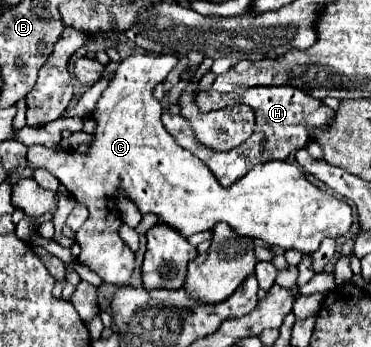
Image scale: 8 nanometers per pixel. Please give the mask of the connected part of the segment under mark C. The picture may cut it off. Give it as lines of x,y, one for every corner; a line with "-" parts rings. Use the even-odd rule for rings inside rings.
132,55
124,59
116,67
112,81
102,91
96,103
96,109
92,113
92,119
96,121
96,131
92,133
94,139
86,153
78,153
74,149
56,151
56,149
48,149
42,145
28,147
28,153
26,153
28,167
44,167
52,171
52,175
56,175
56,179
68,189
70,197
74,197
78,203
82,203
88,209
88,219
76,233
76,241
82,249
78,257
80,263
84,263
94,273
98,273
106,283
128,285
132,271
134,271
134,261
130,261
130,247
118,235
118,229
120,229
118,223
122,223
120,213
116,209
118,193
128,197
142,215
154,213
160,223
170,225
182,237
190,237
202,231
212,231
216,223
224,221
238,235
262,239
266,245
278,245
282,249
298,249
302,253
314,253
320,247
322,239
326,237
336,239
336,237
346,235
352,225
350,205
314,187
298,165
288,163
288,161
260,163
240,181
236,181
232,187
222,187
212,175
212,171
198,157
182,149
172,139
172,135
164,129
160,121
162,105
154,99
152,93
154,93
154,87
162,83
166,75
176,67
176,63
178,63
176,55

